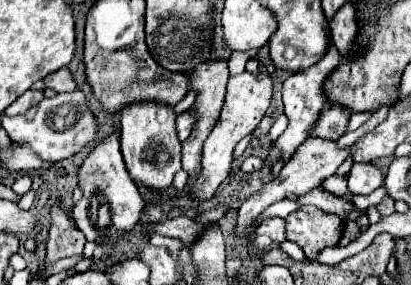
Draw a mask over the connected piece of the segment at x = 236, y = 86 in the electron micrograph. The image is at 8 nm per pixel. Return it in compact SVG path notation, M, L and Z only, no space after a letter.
M259 62L259 72L257 74L251 74L251 72L245 70L243 74L229 78L227 98L225 98L225 104L223 104L221 118L219 118L217 126L213 128L213 132L209 134L209 138L205 140L201 172L199 172L199 178L195 180L195 194L201 200L211 198L217 192L219 184L231 174L233 150L235 150L237 142L241 138L245 138L247 134L251 134L257 128L257 124L261 122L261 118L265 116L265 112L271 104L271 92L273 92L273 82L271 82L271 76L269 76L263 62Z

